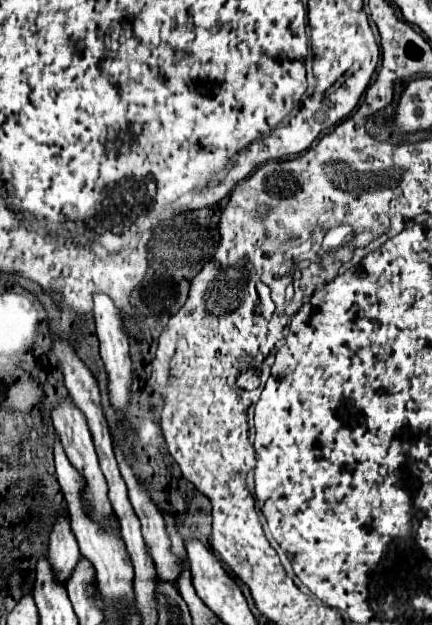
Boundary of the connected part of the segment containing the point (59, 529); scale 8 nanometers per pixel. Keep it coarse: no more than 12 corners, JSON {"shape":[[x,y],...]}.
{"shape":[[58,517],[48,563],[58,583],[68,581],[82,555],[68,517]]}

